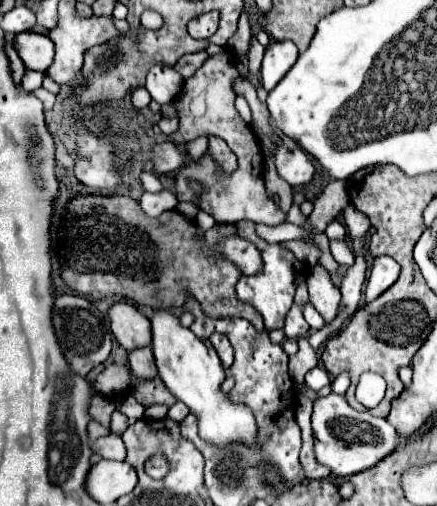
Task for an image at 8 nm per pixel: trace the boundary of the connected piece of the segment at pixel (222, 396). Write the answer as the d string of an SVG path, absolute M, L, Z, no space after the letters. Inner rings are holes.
M155 309L149 321L153 335L151 347L159 377L175 395L175 399L183 401L191 409L191 413L197 415L201 439L211 441L215 445L225 445L229 441L243 441L245 445L251 445L257 435L255 417L249 407L235 405L229 401L227 393L221 393L219 385L223 383L225 373L213 345L207 345L191 329L183 327L179 323L179 317L167 309Z

